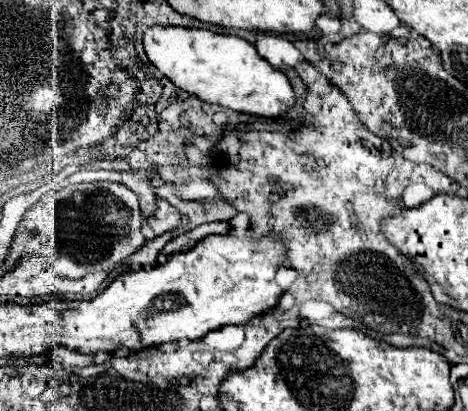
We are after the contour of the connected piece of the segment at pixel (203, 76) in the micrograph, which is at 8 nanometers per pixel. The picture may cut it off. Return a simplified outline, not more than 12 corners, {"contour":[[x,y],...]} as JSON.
{"contour":[[150,27],[144,51],[176,87],[280,119],[294,89],[256,47]]}

